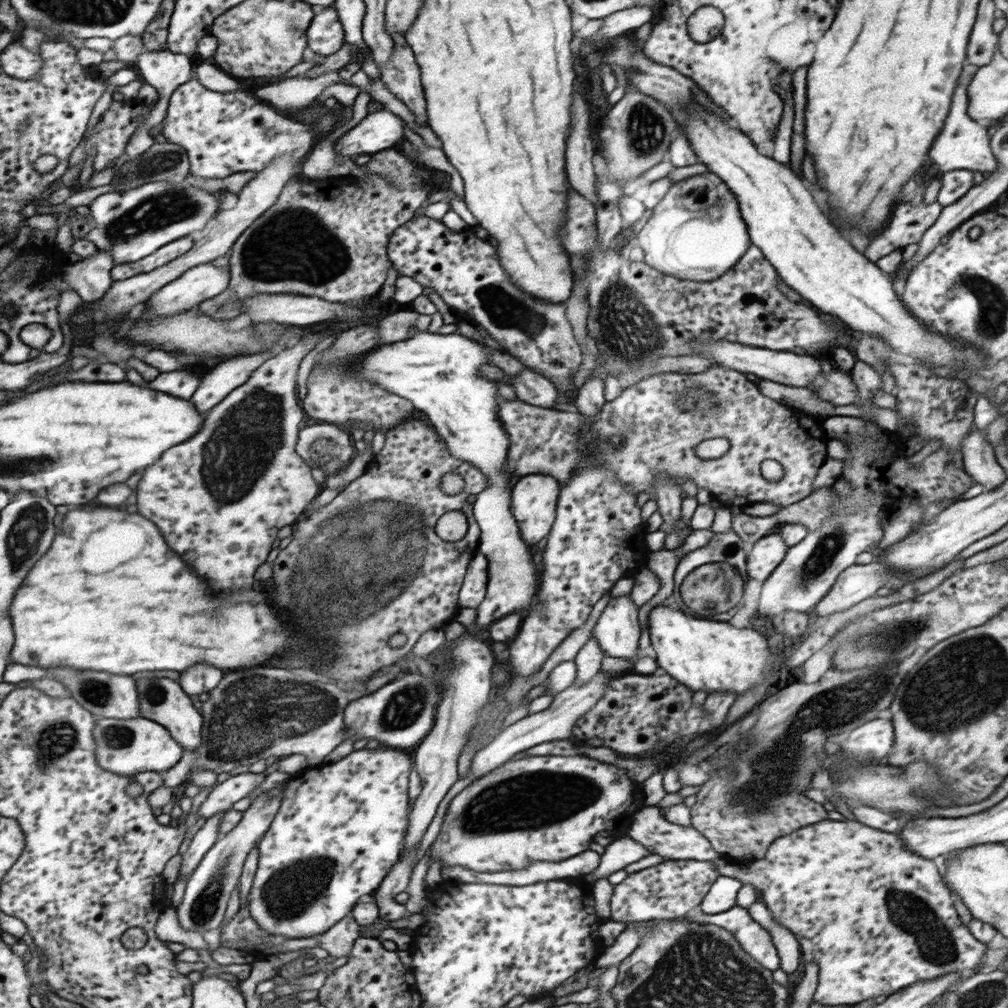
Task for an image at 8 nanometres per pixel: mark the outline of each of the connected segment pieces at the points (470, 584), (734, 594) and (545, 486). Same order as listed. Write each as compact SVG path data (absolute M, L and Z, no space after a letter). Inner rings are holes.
M478 550L467 564L465 580L459 590L459 606L462 608L476 609L483 600L486 592L486 566L485 555Z
M729 529L726 532L713 533L711 539L700 548L687 552L679 559L673 574L671 598L674 610L681 610L693 618L709 617L713 621L728 622L743 607L742 590L747 578L745 557L747 547L737 534Z
M525 475L512 486L511 512L525 543L535 544L547 536L555 518L557 479L549 475Z

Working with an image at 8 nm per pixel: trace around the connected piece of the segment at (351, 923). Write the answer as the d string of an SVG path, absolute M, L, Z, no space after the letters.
M350 914L343 921L332 926L328 932L319 935L319 938L321 938L319 947L325 949L329 955L341 958L341 956L348 956L353 950L355 941L360 936L360 926Z

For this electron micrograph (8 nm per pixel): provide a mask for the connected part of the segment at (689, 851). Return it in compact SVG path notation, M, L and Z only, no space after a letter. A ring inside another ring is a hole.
M652 805L637 811L633 826L627 827L625 836L649 848L651 855L661 856L663 860L713 863L721 876L753 885L771 917L795 935L804 964L817 963L817 986L812 1002L821 1006L857 1004L873 997L881 1002L885 996L915 981L977 968L985 950L988 950L987 945L975 940L961 923L953 906L953 894L945 886L935 863L905 850L895 834L867 828L855 820L825 819L816 822L817 826L803 826L776 838L765 850L763 859L745 865L730 864L714 852L711 843L695 828L665 820L660 810Z

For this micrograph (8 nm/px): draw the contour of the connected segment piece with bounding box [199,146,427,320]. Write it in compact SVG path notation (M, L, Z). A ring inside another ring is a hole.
M397 146L380 150L371 156L371 161L363 165L370 171L369 175L338 179L315 179L301 175L303 180L298 180L298 183L289 180L275 206L255 220L232 246L229 260L231 280L227 290L209 301L203 301L199 309L213 314L211 317L219 320L237 318L243 314L243 298L255 294L299 294L354 304L359 298L369 298L379 292L391 268L391 260L387 260L390 238L395 228L407 222L411 214L421 206L421 202L427 198L427 192L423 188L423 180L413 176L413 164L399 154ZM357 185L365 194L359 194L357 208L351 208L351 192L357 192Z

